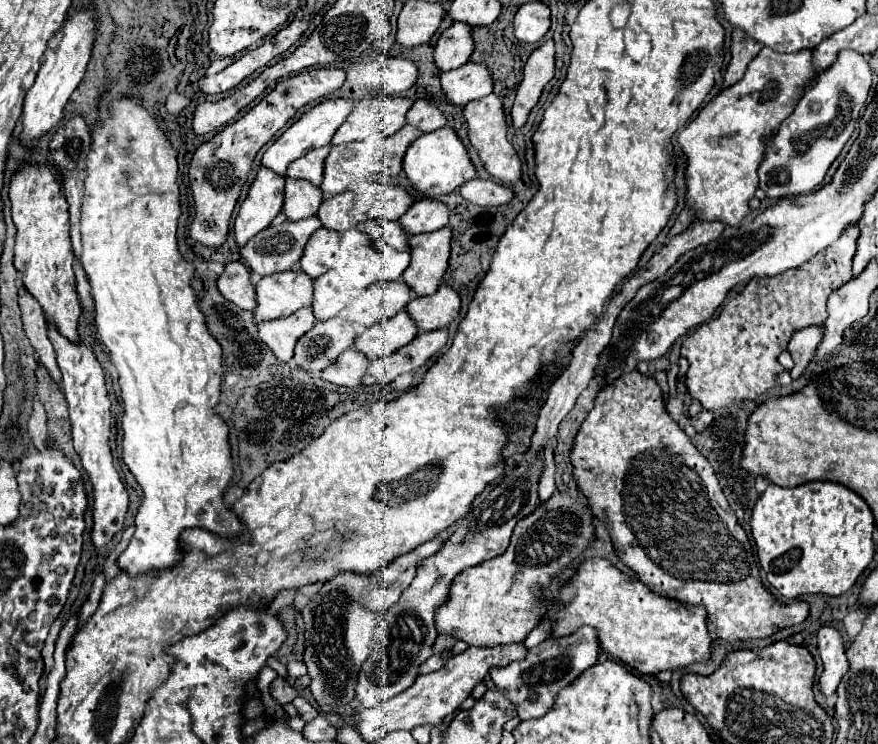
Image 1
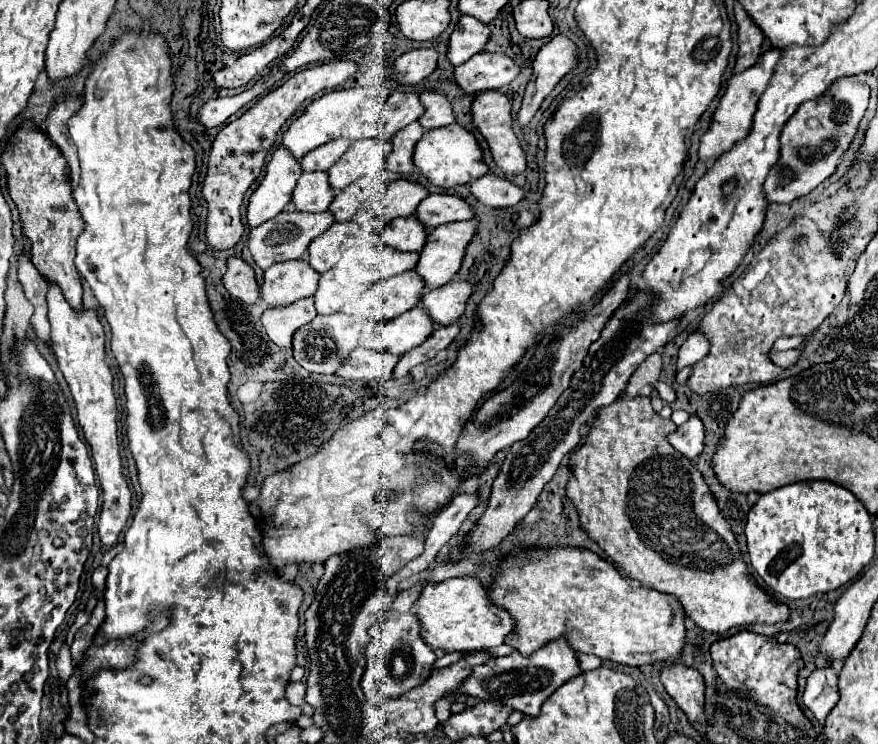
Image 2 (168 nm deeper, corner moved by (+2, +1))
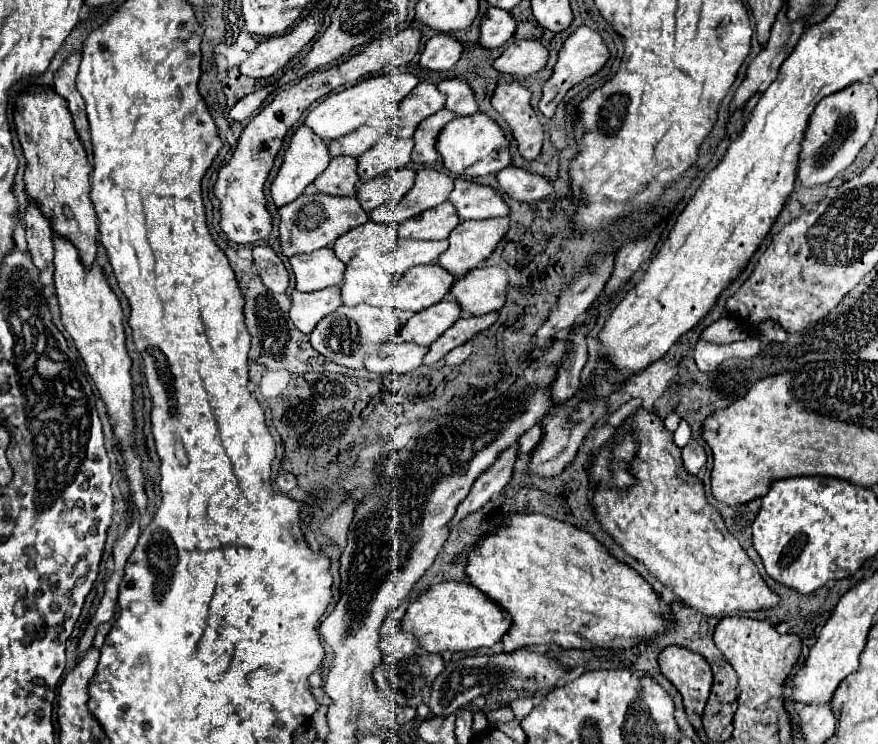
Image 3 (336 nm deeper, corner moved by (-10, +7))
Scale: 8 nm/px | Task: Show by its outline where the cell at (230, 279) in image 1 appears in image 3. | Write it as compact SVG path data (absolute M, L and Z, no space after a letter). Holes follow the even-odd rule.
M255 246L253 248L253 266L269 292L285 292L289 284L287 270L281 258L269 246Z

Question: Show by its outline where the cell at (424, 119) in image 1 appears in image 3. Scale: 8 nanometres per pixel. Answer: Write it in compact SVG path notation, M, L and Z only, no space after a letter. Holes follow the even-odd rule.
M453 78L453 80L443 80L437 84L439 92L443 92L447 96L445 108L451 110L457 116L471 116L473 112L477 112L477 104L473 98L473 92L469 88L469 84L465 80Z

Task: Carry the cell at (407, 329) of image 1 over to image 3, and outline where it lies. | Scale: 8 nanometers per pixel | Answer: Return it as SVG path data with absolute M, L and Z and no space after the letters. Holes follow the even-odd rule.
M441 300L437 306L429 306L417 314L413 314L407 324L401 328L401 340L413 342L419 346L429 346L435 342L457 318L461 316L461 308L457 308L455 300Z

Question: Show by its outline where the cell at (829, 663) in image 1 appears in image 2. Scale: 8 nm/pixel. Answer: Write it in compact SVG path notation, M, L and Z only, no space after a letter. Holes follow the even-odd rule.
M823 666L807 678L801 702L815 720L825 720L831 708L837 704L837 674L837 668Z

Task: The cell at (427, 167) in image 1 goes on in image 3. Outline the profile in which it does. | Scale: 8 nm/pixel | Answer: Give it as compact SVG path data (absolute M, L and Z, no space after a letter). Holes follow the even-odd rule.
M483 112L451 120L437 136L435 148L437 148L439 156L443 158L443 166L455 176L469 176L469 178L487 176L487 174L499 172L511 164L507 138L503 136L497 122Z

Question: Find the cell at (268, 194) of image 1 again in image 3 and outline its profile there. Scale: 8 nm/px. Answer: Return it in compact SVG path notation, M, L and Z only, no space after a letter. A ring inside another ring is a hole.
M299 126L299 130L291 138L289 148L285 150L279 174L271 184L271 198L273 198L275 208L281 208L281 206L293 202L297 196L301 196L303 190L329 166L329 160L331 158L327 152L327 144L321 138L317 138L307 126Z

